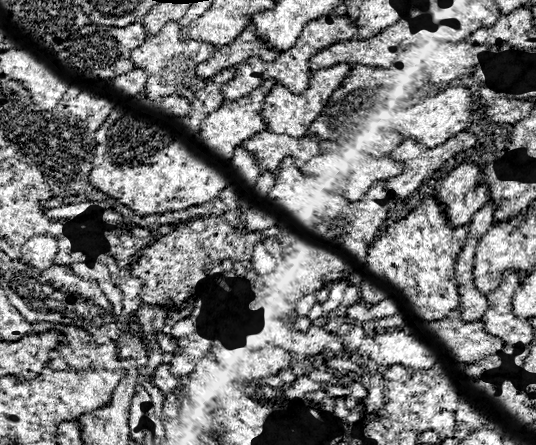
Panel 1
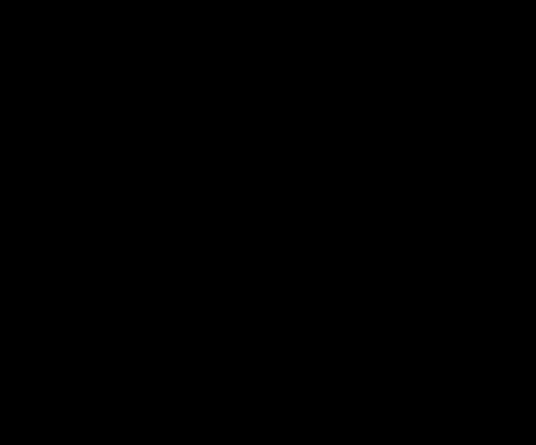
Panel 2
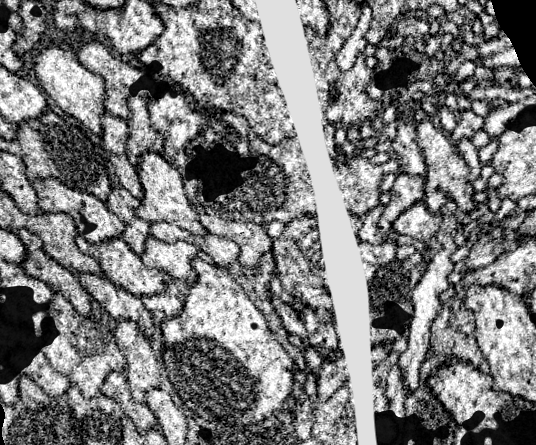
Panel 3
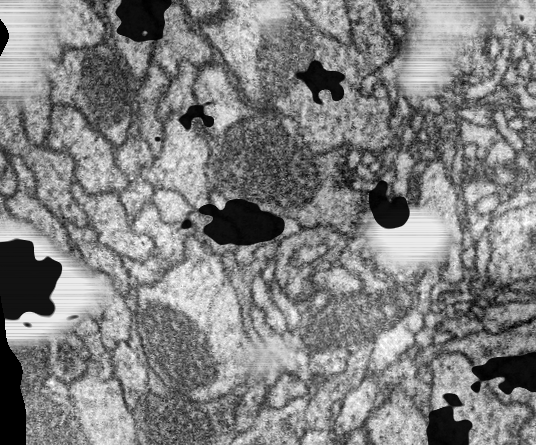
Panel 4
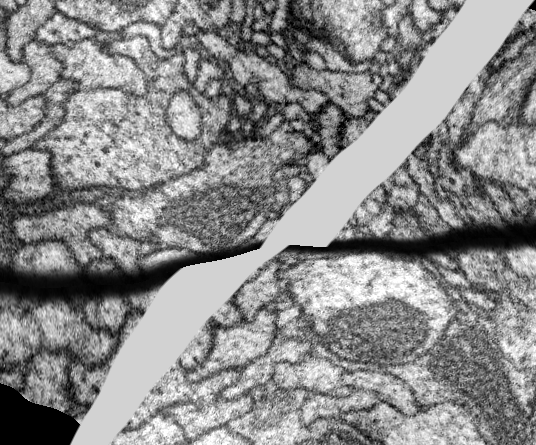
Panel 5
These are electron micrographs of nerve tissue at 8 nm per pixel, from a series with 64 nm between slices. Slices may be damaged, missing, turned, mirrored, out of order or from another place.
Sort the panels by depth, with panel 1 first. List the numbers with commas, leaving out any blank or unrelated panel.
1, 5, 3, 4

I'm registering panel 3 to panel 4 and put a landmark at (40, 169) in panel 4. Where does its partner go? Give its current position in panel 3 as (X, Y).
(37, 229)

